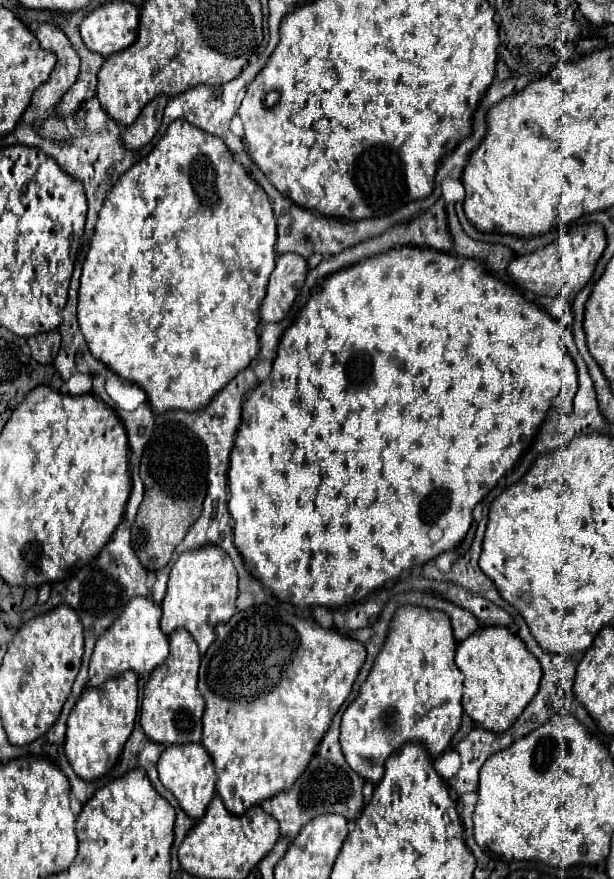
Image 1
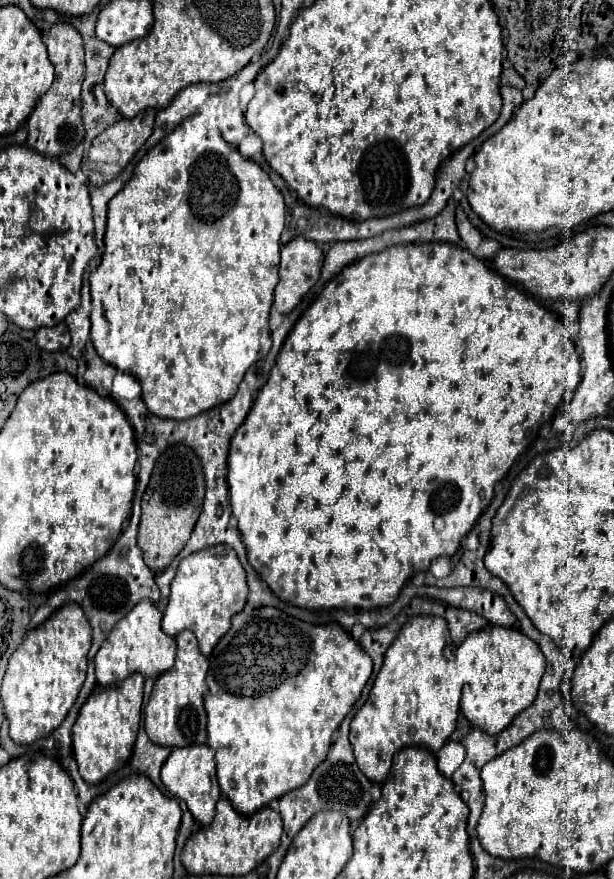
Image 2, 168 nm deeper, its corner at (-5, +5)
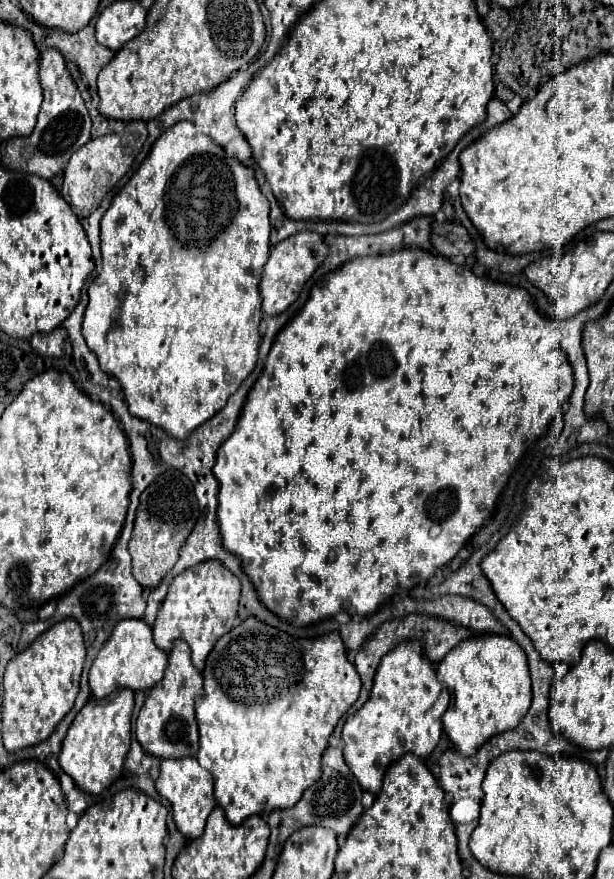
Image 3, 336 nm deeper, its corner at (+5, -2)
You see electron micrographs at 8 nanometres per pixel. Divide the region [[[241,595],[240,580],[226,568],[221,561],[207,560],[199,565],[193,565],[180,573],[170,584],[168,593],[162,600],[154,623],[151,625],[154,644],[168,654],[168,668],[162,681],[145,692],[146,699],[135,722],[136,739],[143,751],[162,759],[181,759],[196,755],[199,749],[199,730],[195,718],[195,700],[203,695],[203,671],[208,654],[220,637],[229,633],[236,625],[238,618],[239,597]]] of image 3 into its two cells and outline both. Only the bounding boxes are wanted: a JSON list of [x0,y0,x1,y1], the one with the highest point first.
[[151,560,240,671],[135,639,203,759]]

